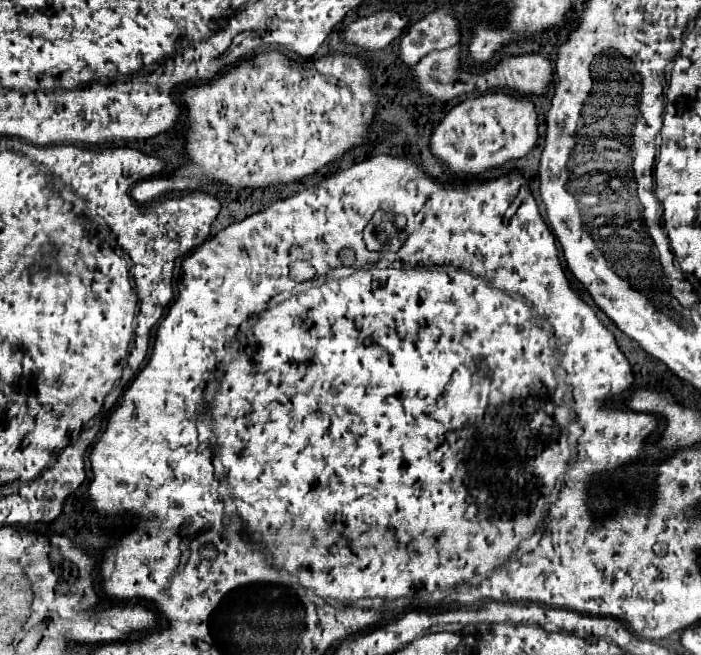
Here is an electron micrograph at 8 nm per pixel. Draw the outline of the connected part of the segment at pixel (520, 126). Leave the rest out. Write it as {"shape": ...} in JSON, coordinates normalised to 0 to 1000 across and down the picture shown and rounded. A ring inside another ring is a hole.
{"shape":[[[690,142],[650,160],[613,206],[613,231],[642,264],[682,270],[753,237],[767,212],[765,169],[756,151],[725,142]]]}

